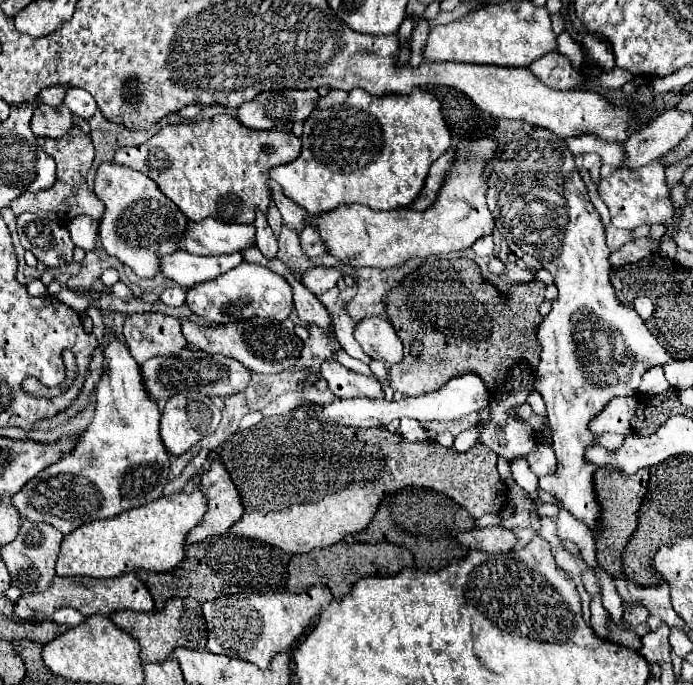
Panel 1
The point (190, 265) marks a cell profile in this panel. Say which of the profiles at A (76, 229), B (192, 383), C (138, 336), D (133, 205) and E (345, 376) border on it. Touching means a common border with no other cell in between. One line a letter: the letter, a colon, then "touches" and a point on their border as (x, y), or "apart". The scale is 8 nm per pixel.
A: apart
B: apart
C: apart
D: touches (165, 256)
E: apart

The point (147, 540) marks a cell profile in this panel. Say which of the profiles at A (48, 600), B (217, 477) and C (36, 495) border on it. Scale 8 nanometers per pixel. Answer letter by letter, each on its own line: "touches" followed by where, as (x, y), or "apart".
A: touches (95, 577)
B: touches (206, 509)
C: touches (113, 516)

